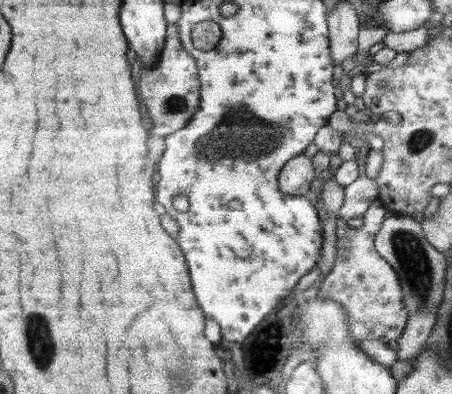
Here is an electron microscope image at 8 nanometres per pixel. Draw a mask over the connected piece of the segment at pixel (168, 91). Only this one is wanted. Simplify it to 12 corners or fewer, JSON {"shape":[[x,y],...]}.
{"shape":[[167,26],[138,86],[152,135],[185,128],[200,106],[197,60]]}

